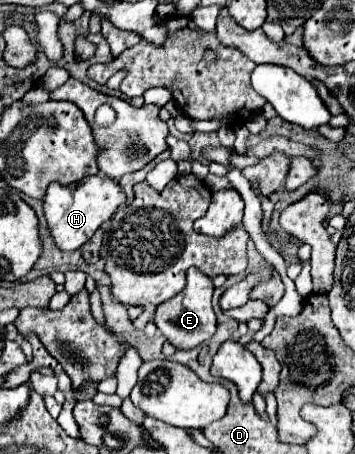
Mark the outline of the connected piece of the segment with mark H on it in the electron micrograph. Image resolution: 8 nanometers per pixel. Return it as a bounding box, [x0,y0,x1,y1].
[44,174,126,252]

